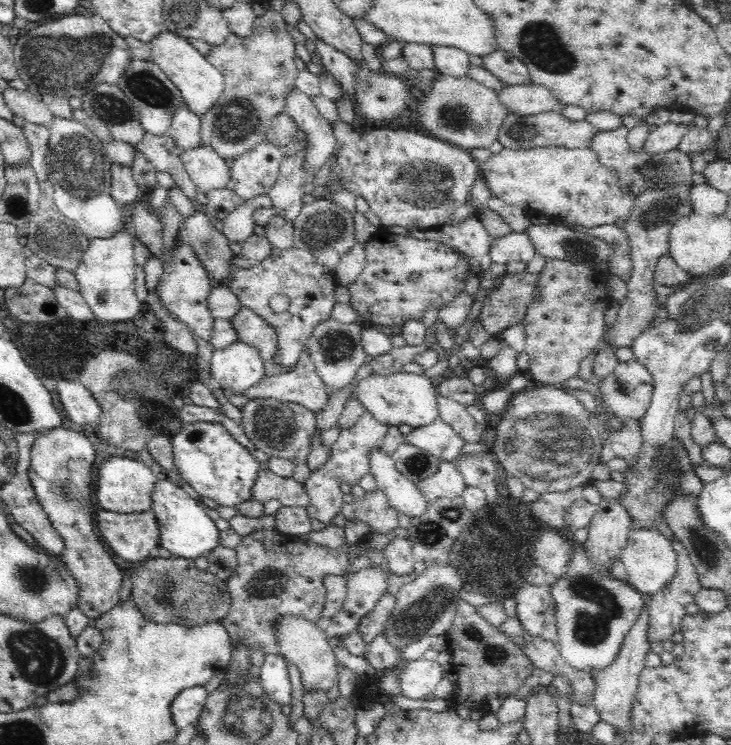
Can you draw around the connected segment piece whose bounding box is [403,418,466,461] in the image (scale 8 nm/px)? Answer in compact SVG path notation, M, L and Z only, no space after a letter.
M440 418L428 426L413 427L410 433L403 436L403 442L448 461L454 461L460 455L461 448L466 446L463 436L458 436L454 429Z

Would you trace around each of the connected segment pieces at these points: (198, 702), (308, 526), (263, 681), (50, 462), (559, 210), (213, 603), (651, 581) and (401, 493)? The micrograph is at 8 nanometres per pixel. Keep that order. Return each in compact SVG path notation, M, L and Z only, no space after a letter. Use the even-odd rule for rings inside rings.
M204 686L186 688L174 698L170 713L176 728L183 729L196 723L204 711L209 693Z
M282 505L275 516L271 517L270 525L284 534L308 534L317 529L317 524L309 516L306 507L288 507Z
M268 654L259 672L259 681L264 692L281 706L292 701L292 689L288 662L282 654Z
M62 426L50 429L34 440L28 476L39 504L50 517L54 529L64 539L64 550L60 558L70 575L76 579L79 609L87 617L97 619L121 602L122 571L94 531L94 452L94 446L84 434Z
M504 147L498 154L493 154L486 162L481 163L479 172L493 196L522 209L532 208L539 213L546 213L555 221L568 222L572 226L597 228L606 224L616 225L618 220L627 222L636 204L636 195L622 190L616 173L604 167L596 151L590 147L534 147L528 150L512 150Z
M149 557L132 572L132 602L150 622L194 627L224 620L232 608L232 595L226 590L224 580L209 571L202 571L192 559Z
M631 529L621 554L621 561L628 571L628 583L645 597L656 594L676 574L676 551L674 545L658 529Z
M381 448L370 452L370 473L374 475L378 488L388 496L388 503L399 514L422 516L428 509L428 500L415 482L408 480L395 467L394 459Z

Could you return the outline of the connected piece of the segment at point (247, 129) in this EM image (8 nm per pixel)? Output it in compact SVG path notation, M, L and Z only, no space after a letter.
M270 9L262 16L257 16L252 33L247 38L230 34L223 44L212 45L205 56L223 74L225 89L216 104L201 116L201 144L212 147L228 162L266 140L273 118L285 112L286 98L297 88L295 82L299 70L294 63L297 43L289 34L281 11Z

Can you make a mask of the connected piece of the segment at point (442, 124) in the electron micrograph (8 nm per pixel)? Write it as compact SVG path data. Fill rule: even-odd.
M441 75L431 83L431 91L427 95L421 92L422 96L415 100L413 108L419 124L430 132L430 136L467 151L474 148L489 149L492 143L498 140L502 122L510 112L502 105L496 91L476 82L468 75Z

